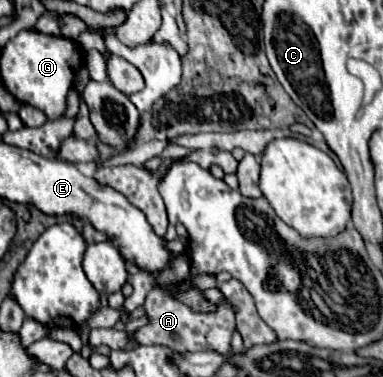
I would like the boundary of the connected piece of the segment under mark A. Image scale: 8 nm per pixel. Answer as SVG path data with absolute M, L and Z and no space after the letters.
M197 276L195 286L201 286L211 302L217 304L217 312L213 314L195 314L191 312L185 304L179 300L171 298L159 288L153 288L143 302L143 312L147 316L147 324L133 330L133 332L121 332L117 328L93 328L89 334L89 342L93 346L107 344L109 348L125 348L129 344L163 344L173 350L185 350L185 352L197 352L197 350L217 350L217 352L227 352L231 334L235 332L235 314L231 310L231 304L225 300L225 296L219 292L215 286L215 276Z

